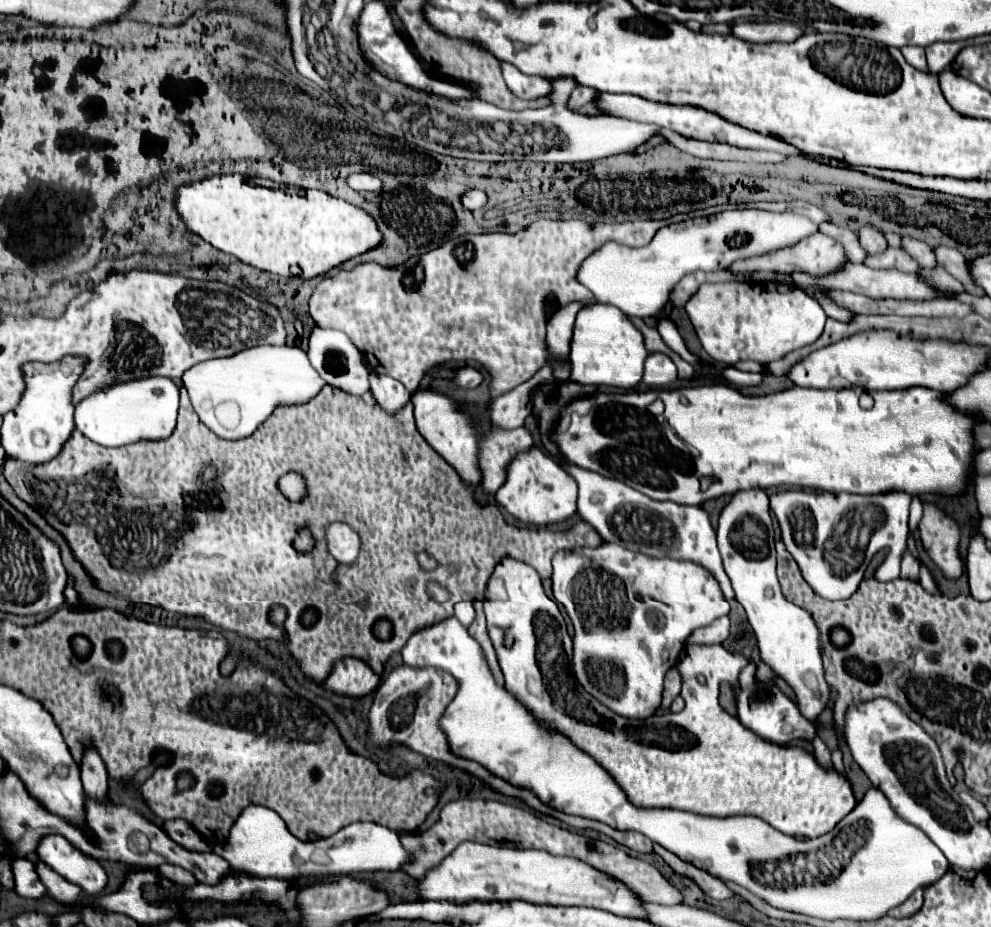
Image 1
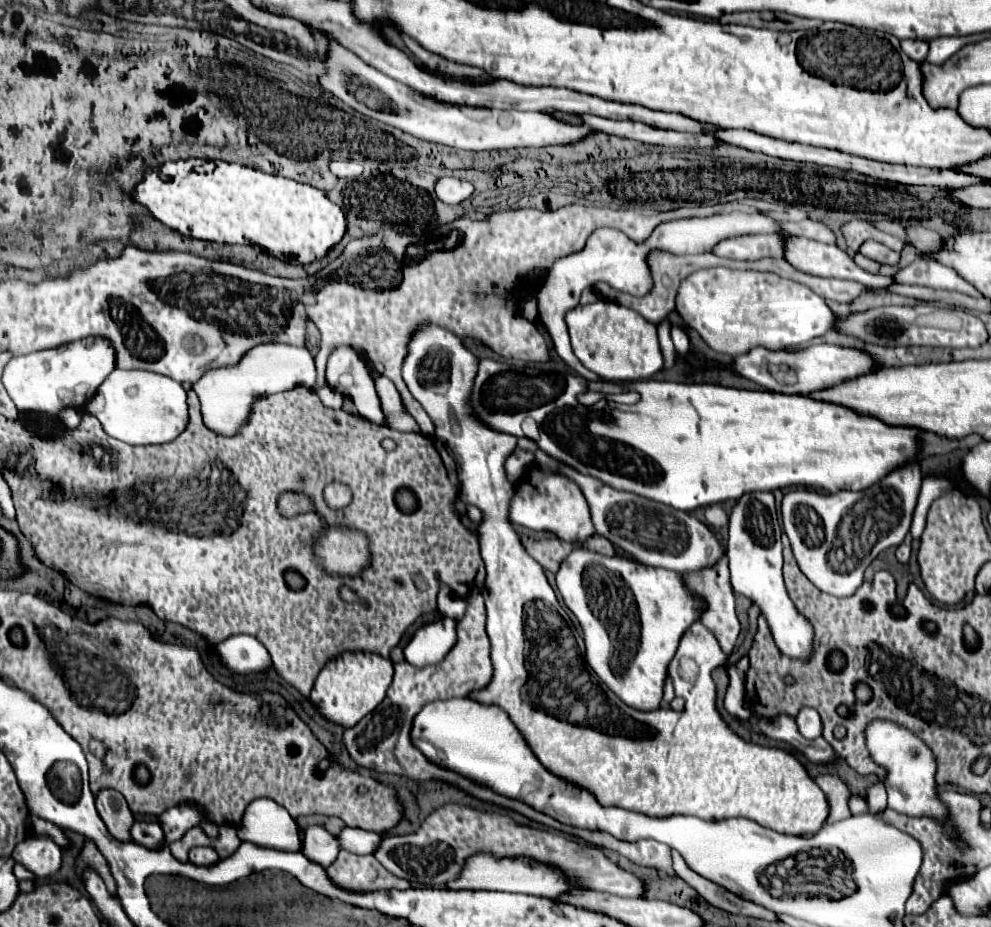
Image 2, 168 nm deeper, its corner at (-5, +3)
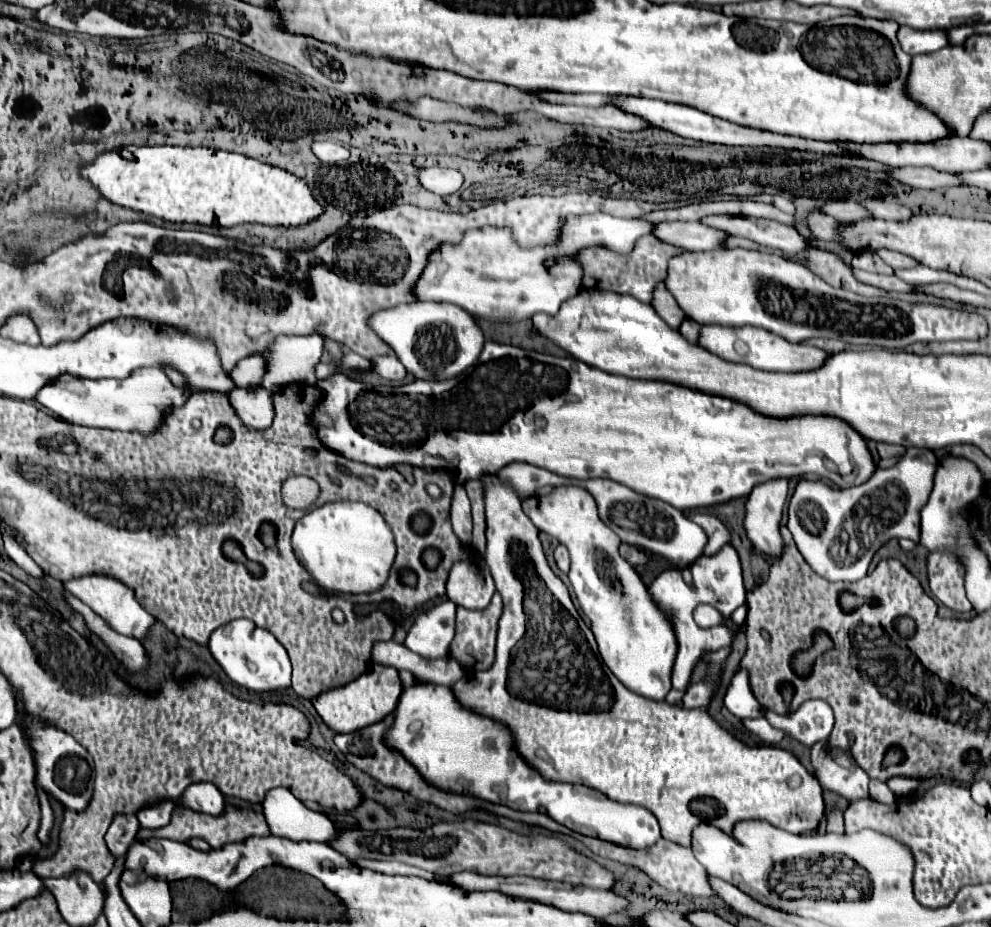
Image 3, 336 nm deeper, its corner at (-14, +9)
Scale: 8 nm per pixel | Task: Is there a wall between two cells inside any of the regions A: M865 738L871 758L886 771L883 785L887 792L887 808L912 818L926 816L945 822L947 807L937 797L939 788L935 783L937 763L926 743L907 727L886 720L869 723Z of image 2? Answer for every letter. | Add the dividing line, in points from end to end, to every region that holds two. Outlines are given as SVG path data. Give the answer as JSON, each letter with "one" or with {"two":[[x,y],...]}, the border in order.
{"A":"one"}

